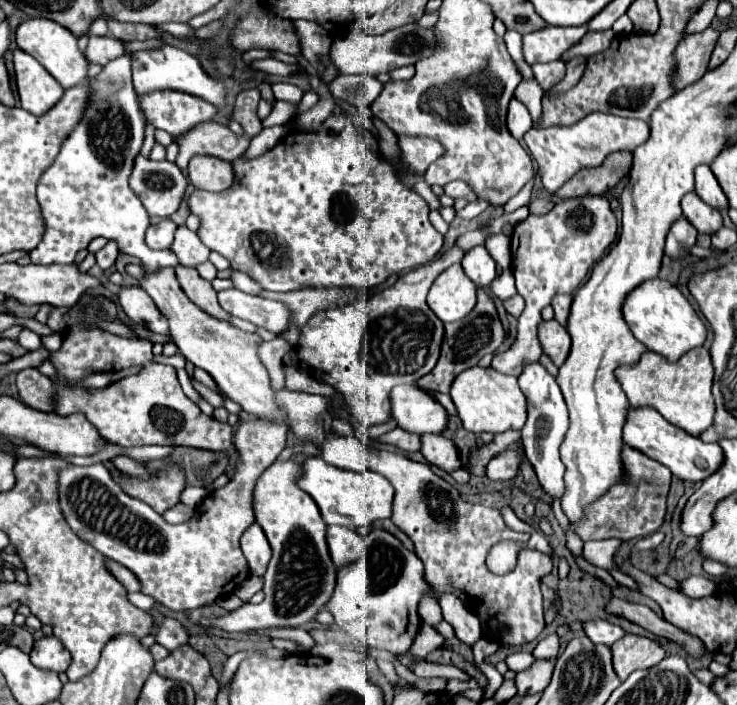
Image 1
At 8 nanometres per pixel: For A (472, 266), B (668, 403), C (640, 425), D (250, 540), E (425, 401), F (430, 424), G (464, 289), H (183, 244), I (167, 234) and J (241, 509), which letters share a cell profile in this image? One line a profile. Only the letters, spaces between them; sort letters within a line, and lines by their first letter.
A
B
C
D
E F
G
H
I
J

